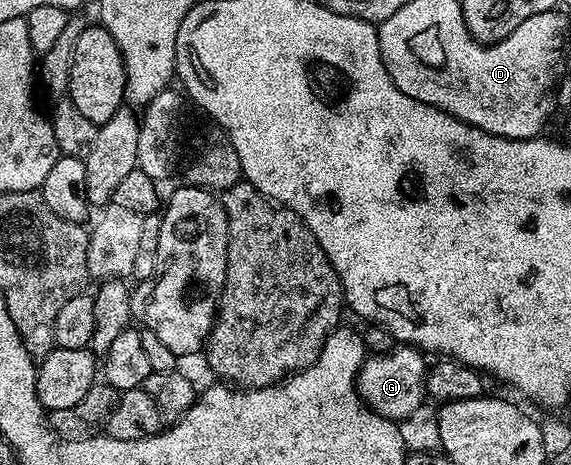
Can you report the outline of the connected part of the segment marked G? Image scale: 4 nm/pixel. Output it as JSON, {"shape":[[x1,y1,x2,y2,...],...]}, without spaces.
{"shape":[[396,344,387,353,376,353,364,360,357,382,359,397,377,415,396,423,403,421,425,403,428,368,428,358,414,345]]}

